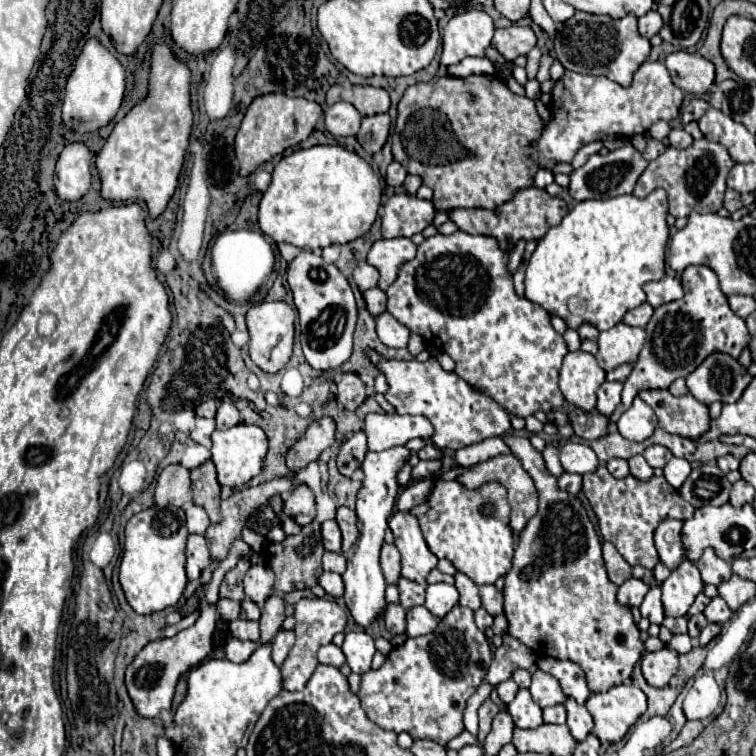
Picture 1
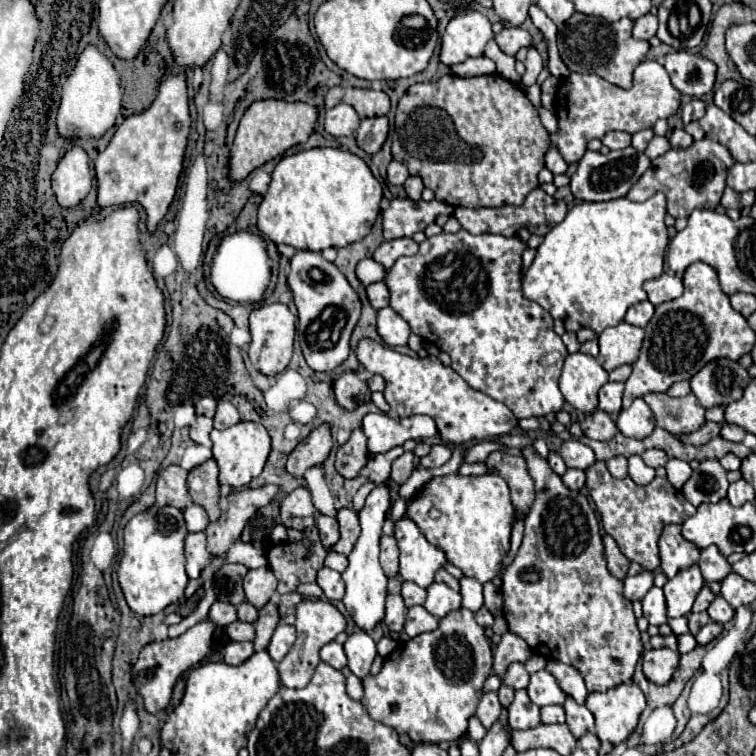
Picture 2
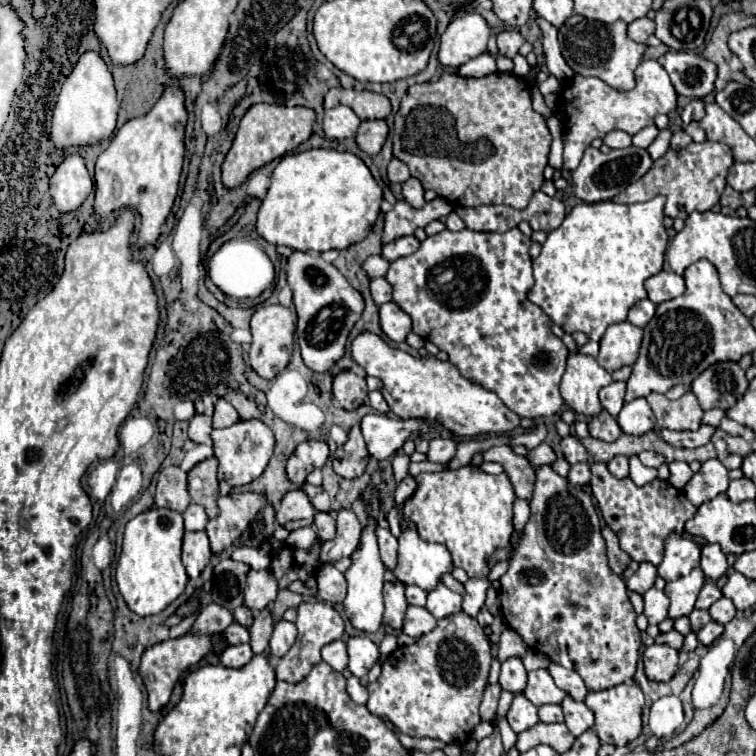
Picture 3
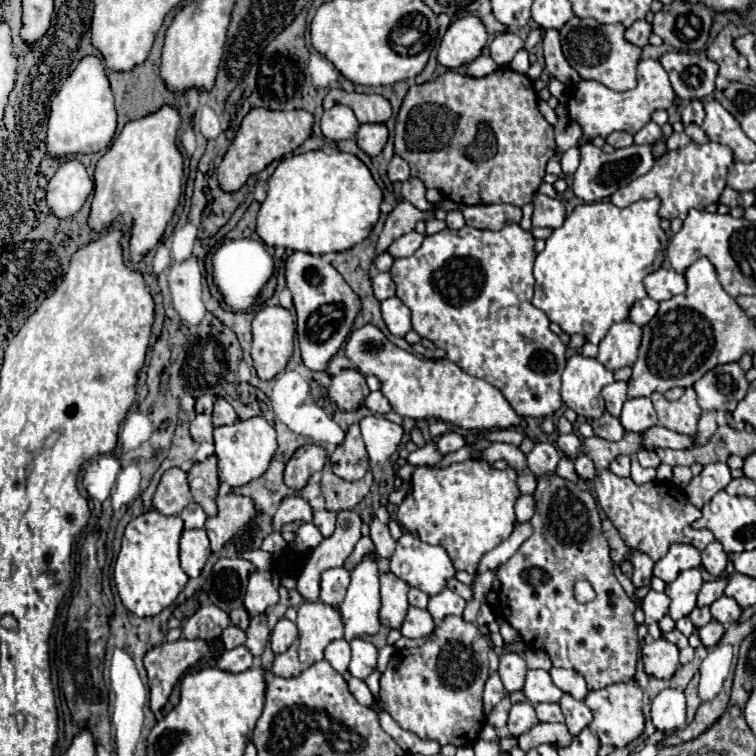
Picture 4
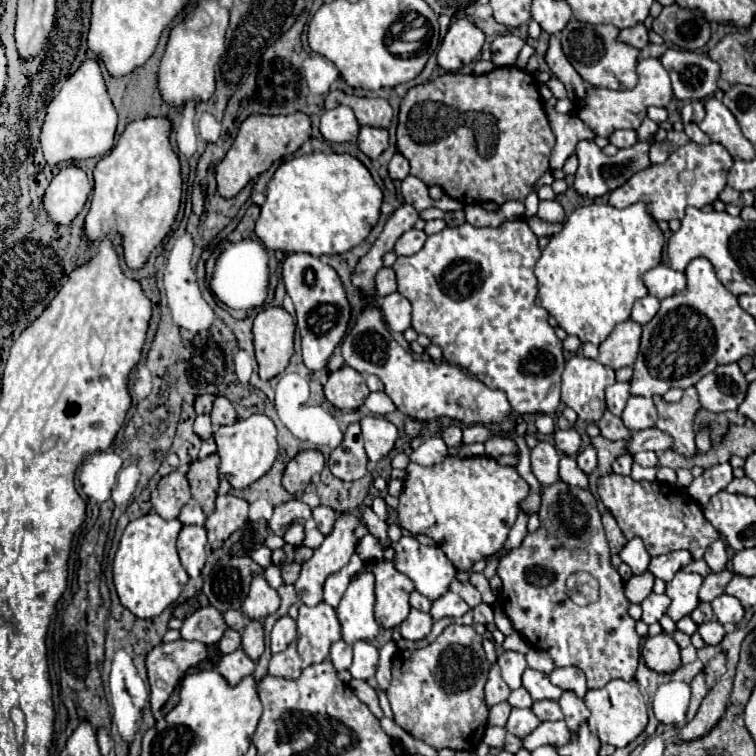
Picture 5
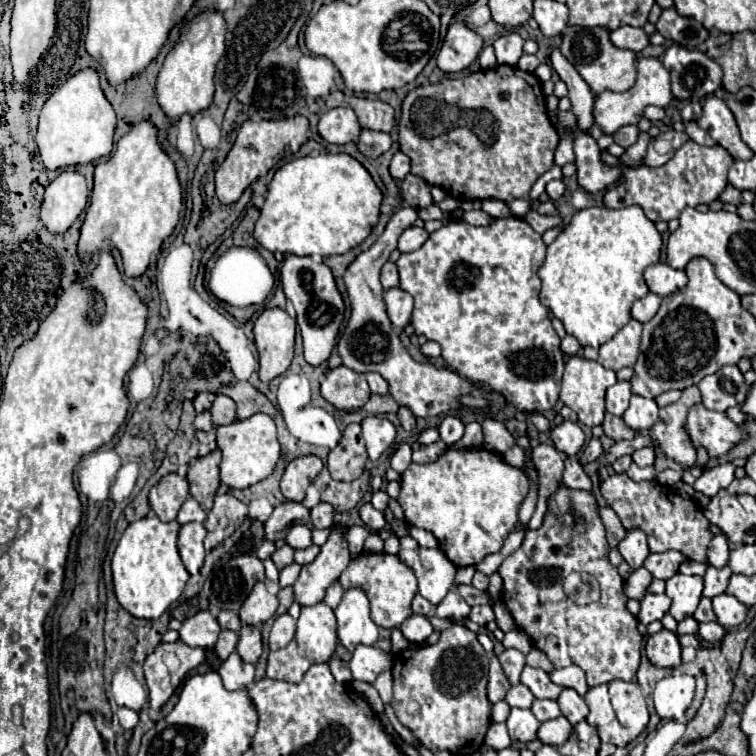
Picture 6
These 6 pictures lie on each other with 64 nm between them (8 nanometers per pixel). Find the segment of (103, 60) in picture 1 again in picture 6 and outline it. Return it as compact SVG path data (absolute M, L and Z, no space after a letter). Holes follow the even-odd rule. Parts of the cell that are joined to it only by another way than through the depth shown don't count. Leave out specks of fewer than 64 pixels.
M84 68L68 78L66 84L46 100L40 114L36 142L44 166L48 170L56 170L76 164L88 164L108 156L114 146L114 130L116 114L102 92L100 76L96 68Z

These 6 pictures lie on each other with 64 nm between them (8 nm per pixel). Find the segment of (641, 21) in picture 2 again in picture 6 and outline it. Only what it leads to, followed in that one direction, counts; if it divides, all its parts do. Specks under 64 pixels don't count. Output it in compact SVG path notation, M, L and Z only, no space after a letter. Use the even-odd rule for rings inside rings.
M622 26L612 32L612 44L618 48L628 48L634 52L640 52L642 48L648 46L648 34L642 28L634 26Z

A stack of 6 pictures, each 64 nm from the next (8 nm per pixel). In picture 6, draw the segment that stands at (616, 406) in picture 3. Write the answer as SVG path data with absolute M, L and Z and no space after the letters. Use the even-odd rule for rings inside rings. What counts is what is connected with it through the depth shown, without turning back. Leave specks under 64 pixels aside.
M616 382L606 390L606 410L614 416L622 416L630 402L630 382Z

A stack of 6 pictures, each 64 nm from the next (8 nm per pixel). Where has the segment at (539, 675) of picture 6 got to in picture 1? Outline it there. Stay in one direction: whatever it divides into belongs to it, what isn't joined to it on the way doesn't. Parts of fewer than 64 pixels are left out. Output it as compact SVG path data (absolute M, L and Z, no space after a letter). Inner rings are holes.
M536 670L532 674L532 686L530 686L530 694L534 698L534 702L540 708L548 708L548 706L556 706L562 704L566 700L558 680L542 670Z

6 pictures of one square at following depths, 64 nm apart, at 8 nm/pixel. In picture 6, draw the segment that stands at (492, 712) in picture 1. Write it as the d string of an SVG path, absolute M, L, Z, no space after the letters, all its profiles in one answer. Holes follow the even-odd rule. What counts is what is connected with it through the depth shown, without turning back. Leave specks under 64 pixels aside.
M494 656L494 658L492 658L492 662L490 662L488 700L490 700L492 704L496 704L496 702L504 700L504 696L506 696L506 692L508 692L508 690L510 690L510 684L508 684L508 680L506 680L506 676L504 676L502 668L500 668L500 662L498 662L498 658Z

